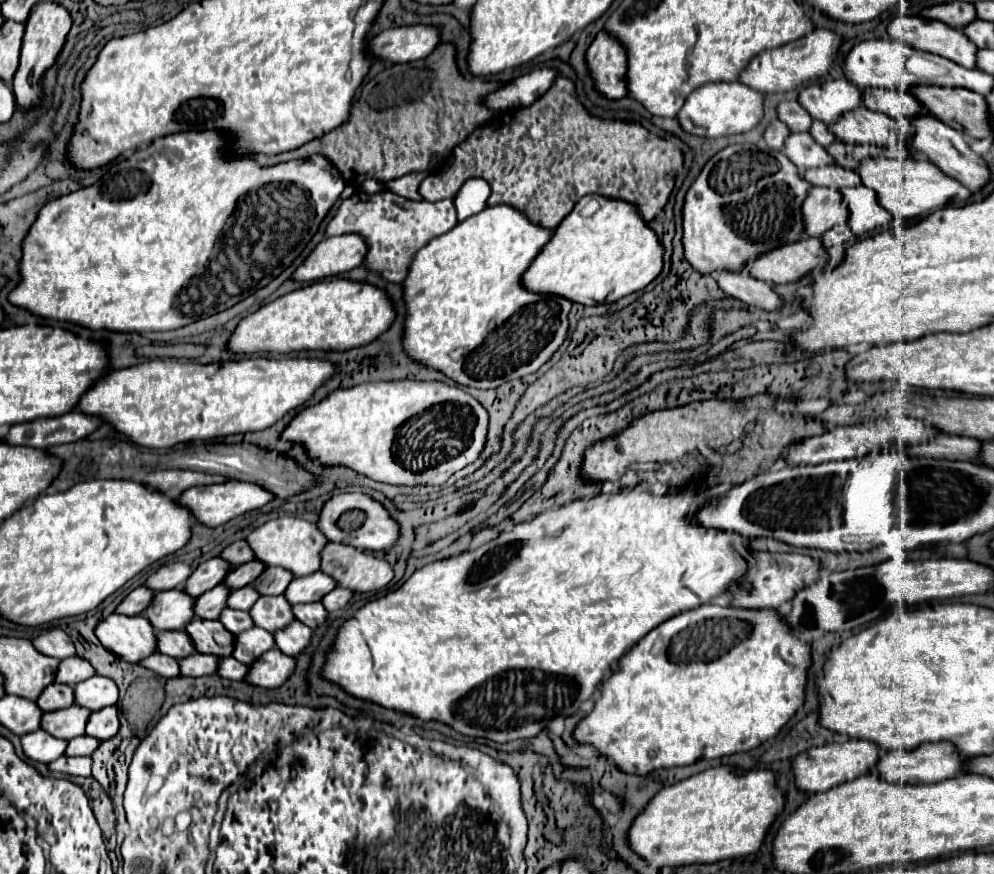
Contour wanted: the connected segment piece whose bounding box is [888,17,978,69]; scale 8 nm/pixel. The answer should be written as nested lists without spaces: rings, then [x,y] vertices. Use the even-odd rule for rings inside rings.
[[[896,17],[888,25],[888,35],[896,41],[912,45],[914,49],[952,59],[966,69],[976,67],[978,47],[972,45],[972,41],[968,41],[960,29],[952,29],[940,21],[922,17]]]

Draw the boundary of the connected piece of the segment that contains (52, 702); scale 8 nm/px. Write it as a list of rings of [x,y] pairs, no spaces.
[[[52,683],[44,689],[44,693],[40,693],[40,697],[36,699],[36,705],[40,705],[42,711],[56,711],[56,709],[64,709],[68,705],[74,703],[74,693],[68,685],[58,685]]]

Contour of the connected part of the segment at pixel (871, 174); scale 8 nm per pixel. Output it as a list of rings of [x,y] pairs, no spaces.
[[[876,157],[868,161],[860,161],[860,169],[856,173],[862,179],[862,185],[876,191],[878,203],[900,219],[912,219],[922,215],[924,211],[936,211],[938,207],[944,207],[956,199],[966,201],[972,193],[960,185],[956,179],[940,173],[936,165],[924,159],[886,159]]]

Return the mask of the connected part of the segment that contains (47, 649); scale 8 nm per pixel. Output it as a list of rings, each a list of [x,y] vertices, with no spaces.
[[[62,629],[44,631],[40,637],[36,637],[32,641],[32,645],[36,647],[36,651],[40,651],[48,657],[56,657],[56,659],[66,659],[76,653],[74,643],[70,641],[70,637]]]

